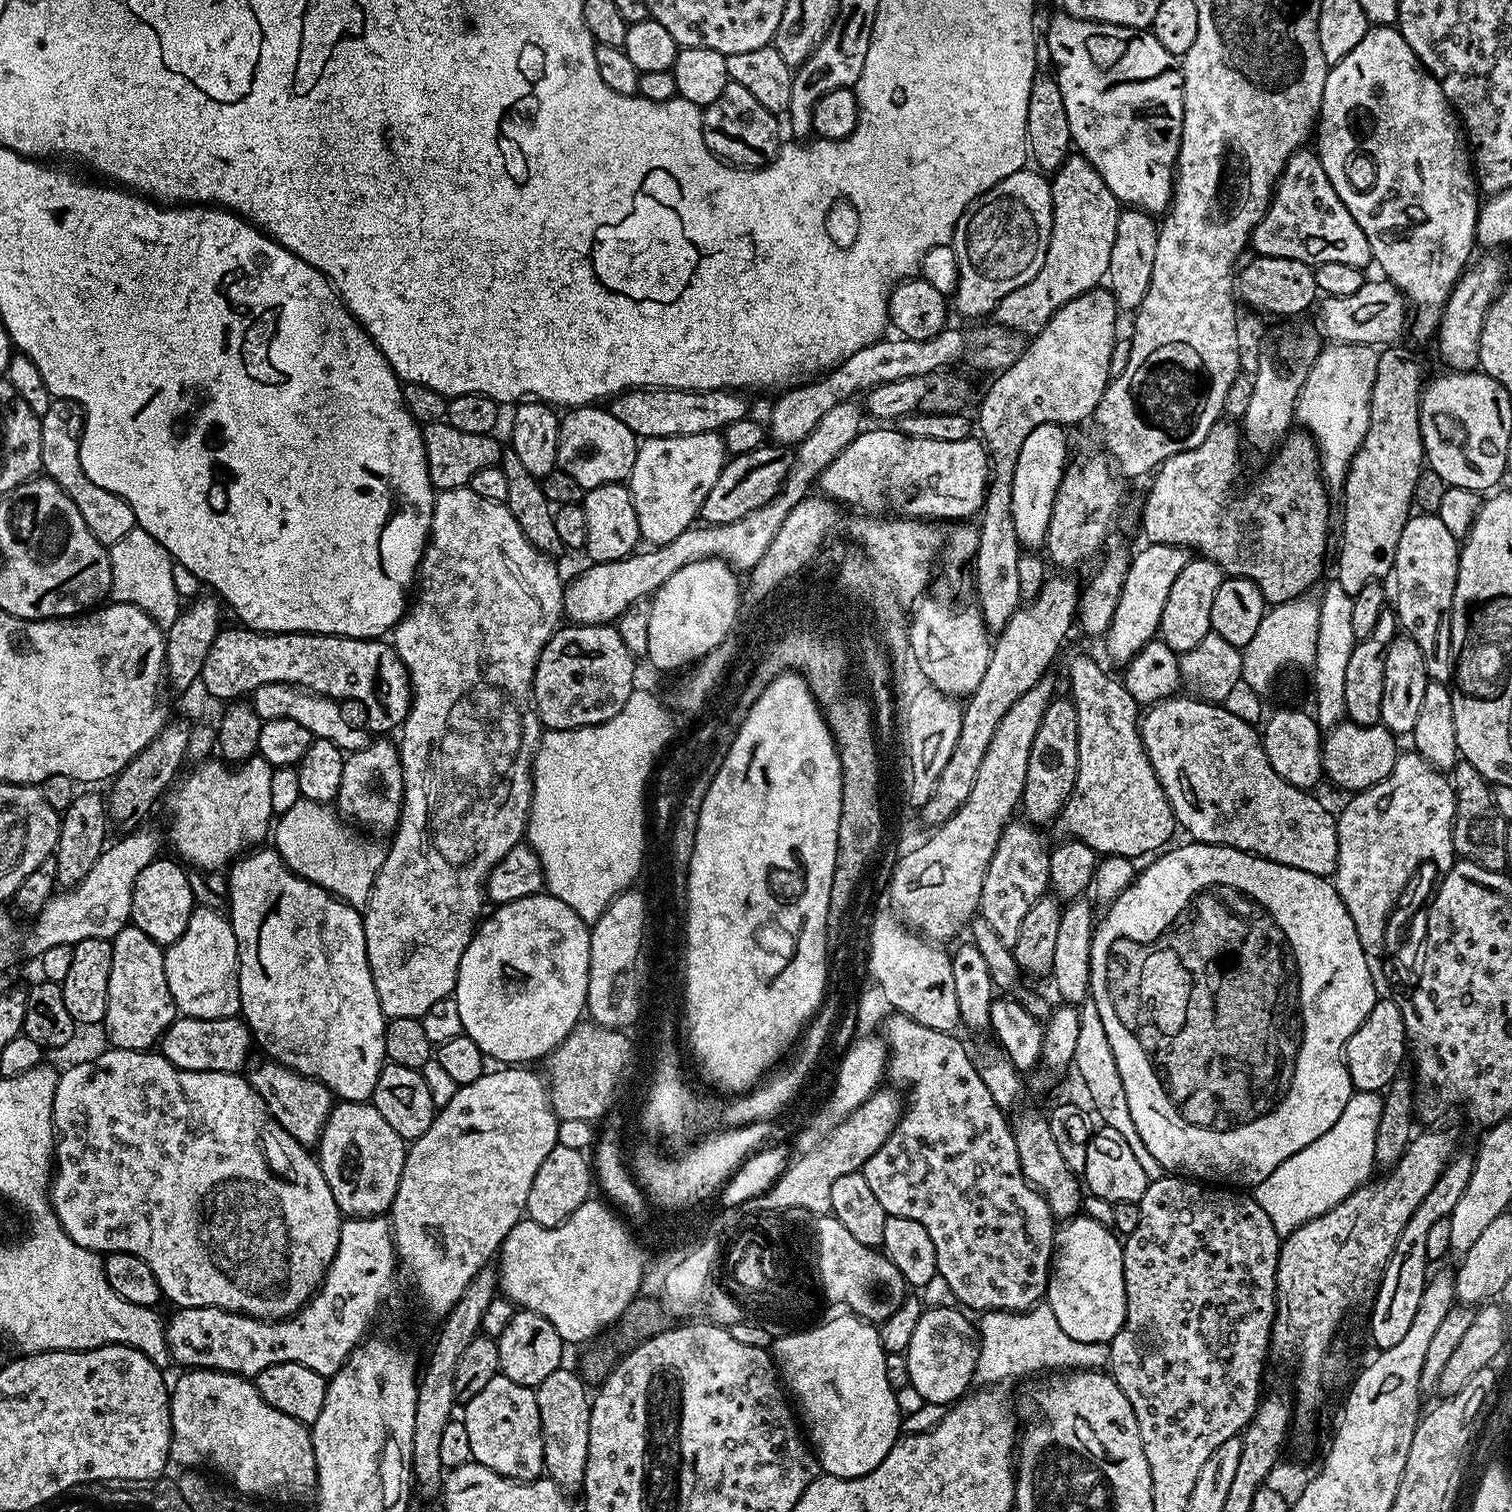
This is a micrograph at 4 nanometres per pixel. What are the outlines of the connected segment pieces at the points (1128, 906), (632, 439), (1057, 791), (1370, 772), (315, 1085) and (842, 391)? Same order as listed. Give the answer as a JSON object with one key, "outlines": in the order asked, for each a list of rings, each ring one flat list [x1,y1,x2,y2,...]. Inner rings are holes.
{"outlines":[[[1187,843,1181,848,1169,847,1161,851,1153,859,1157,860,1145,872,1143,869,1132,884,1122,890,1116,900,1107,905,1105,912,1108,913,1104,917,1102,915,1099,917,1090,946,1090,999,1098,1006,1098,1014,1102,1018,1102,1026,1106,1030,1106,1038,1110,1042,1114,1062,1118,1062,1118,1074,1122,1074,1122,1086,1126,1086,1126,1103,1130,1105,1130,1118,1134,1118,1134,1126,1143,1144,1146,1145,1146,1150,1150,1150,1150,1154,1154,1154,1154,1158,1158,1158,1161,1166,1172,1174,1179,1174,1185,1178,1193,1176,1197,1181,1215,1182,1220,1186,1231,1185,1231,1180,1241,1180,1244,1184,1255,1186,1270,1178,1270,1174,1274,1174,1274,1170,1282,1166,1282,1162,1286,1162,1286,1158,1294,1155,1298,1148,1310,1146,1310,1142,1322,1138,1328,1126,1342,1116,1342,1110,1346,1110,1346,1102,1350,1102,1354,1089,1348,1067,1344,1065,1344,1047,1348,1041,1347,1036,1354,1034,1354,1030,1358,1030,1358,1026,1366,1022,1366,1014,1370,1014,1370,1010,1376,1004,1378,984,1370,974,1370,966,1366,962,1362,942,1358,942,1358,930,1354,930,1354,918,1350,918,1346,906,1338,899,1335,883,1331,879,1306,874,1306,870,1291,868,1273,860,1265,860,1262,856,1254,856,1251,852,1243,852,1237,848,1227,848,1221,844]],[[581,406,565,413,560,421,556,459,559,471,570,474,570,478,576,479,578,486,586,490,627,481,634,470,638,447,638,437,632,433,630,426,618,422,612,411,604,406]],[[1056,698,1046,714,1042,714,1038,734,1034,734,1034,746,1030,746,1030,762,1026,766,1026,786,1022,797,1023,815,1037,826,1044,826,1047,820,1055,821,1074,790,1077,774,1078,714,1071,699]],[[1343,722,1329,731,1323,737,1324,746,1323,755,1323,775,1340,788,1349,788,1349,793,1355,794,1364,791,1364,789,1374,786,1378,782,1382,782,1382,778,1386,778,1390,774,1390,770,1394,770,1394,762,1398,755,1398,747,1396,748,1397,737,1390,729,1385,728,1383,724,1354,724,1351,722]],[[271,1058,261,1059,261,1064,253,1063,247,1069,246,1079,258,1095,268,1105,268,1113,290,1133,299,1144,316,1146,320,1143,320,1136,328,1116,334,1107,332,1091,322,1082,312,1076,303,1076,284,1064,277,1064],[252,1068,252,1069,251,1069],[249,1071,249,1072,248,1072]],[[999,326,976,328,969,336,962,329,952,327,945,327,944,331,939,332,934,338,925,340,881,338,876,343,867,344,862,350,850,354,823,378,813,379,816,380,813,384,800,384,797,388,782,393,780,401,773,406,772,413,769,414,768,420,766,419,766,428,771,439,773,436,776,439,773,441,784,446,801,444,816,429,818,422,822,422,822,414,826,414,826,410,832,410,841,401,855,397,855,392,863,393,886,382,898,382,902,378,914,378,947,369,955,360,963,358,967,348,974,359,984,360,986,367,1003,370,1010,367,1026,347,1023,339,1014,338,1009,329]]]}

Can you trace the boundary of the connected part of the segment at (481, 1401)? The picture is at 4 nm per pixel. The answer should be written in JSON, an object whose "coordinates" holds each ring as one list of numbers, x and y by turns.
{"coordinates":[[503,1374,490,1382,468,1404,463,1405,462,1419,470,1438,472,1460,511,1480,538,1480,545,1475,542,1426,533,1389,510,1382]]}

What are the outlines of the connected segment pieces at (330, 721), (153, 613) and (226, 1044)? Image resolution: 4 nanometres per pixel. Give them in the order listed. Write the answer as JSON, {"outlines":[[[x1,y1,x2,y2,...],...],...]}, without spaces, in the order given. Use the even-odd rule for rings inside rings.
{"outlines":[[[266,682,266,686,258,686,250,694,250,703,254,711,261,718,261,721,273,720,274,718,291,718,306,730,317,740,334,742,344,754,351,754,362,750,370,743,369,729,367,727,359,728,356,724,348,721,348,716,343,712,341,701,331,700,328,696,320,696,316,692,310,692,303,688,297,688,294,684,283,684,282,682]],[[135,527,126,534,126,538,118,538,108,548,108,557,112,567,111,599,117,604,138,606,159,628,166,630,178,618,182,607,182,599,174,588,174,577,171,573,174,559,159,542,146,530]],[[180,1016,176,1019,164,1031,158,1045,160,1055,166,1057,181,1072,239,1073,249,1063,248,1051,251,1048,254,1048,252,1033,249,1032,243,1019,194,1018,193,1016]]]}

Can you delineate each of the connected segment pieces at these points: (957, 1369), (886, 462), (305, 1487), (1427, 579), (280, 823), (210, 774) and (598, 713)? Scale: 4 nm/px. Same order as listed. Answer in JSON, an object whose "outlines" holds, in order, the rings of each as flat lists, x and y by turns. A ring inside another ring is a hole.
{"outlines":[[[959,1307,928,1308,920,1313,906,1355,909,1383,927,1403,951,1405,973,1387,976,1359,980,1353,978,1332,973,1321,971,1324,963,1314]],[[872,426,869,430,862,430,854,438,854,442,850,442,850,446,846,446,846,450,842,450,834,458,834,462,830,462,828,468,823,469,822,480,828,483,827,495,843,502,846,500,850,504,857,504,868,514,891,514,893,517,909,517,909,518,934,518,932,516,942,516,951,522,961,521,962,516,975,517,977,513,983,509,984,500,988,496,990,487,990,453,986,447,985,441,980,438,967,438,960,441,939,441,938,438,928,437,912,437,906,433,897,430,892,426]],[[194,1368,179,1374,176,1385,171,1385,168,1402,172,1427,170,1460,173,1465,181,1464,179,1467,184,1470,217,1468,232,1479,231,1487,237,1493,248,1498,265,1496,268,1500,296,1504,315,1493,316,1459,309,1425,298,1422,298,1418,290,1418,290,1414,282,1414,282,1410,274,1410,251,1379,229,1372,215,1372,212,1368]],[[1413,514,1408,517,1406,526,1402,526,1402,538,1398,538,1398,554,1394,558,1394,577,1396,576,1396,596,1394,592,1394,611,1399,627,1422,650,1422,662,1426,662,1429,681,1448,684,1454,676,1454,649,1450,634,1452,617,1452,599,1454,586,1458,582,1458,562,1460,561,1460,544,1438,514]],[[301,799,290,810,279,813,274,824,274,847,286,866,296,875,322,886,353,906,367,905,368,895,380,872,385,849,372,840,363,840,327,803]],[[257,754,235,766,219,758,208,758,193,768,196,769,184,781,181,779,167,797,168,812,172,815,168,836,181,861,189,860,200,868,223,869,245,850,259,845,273,827,270,806,273,767]],[[574,624,557,627,556,632,546,642,534,670,532,683,532,701,536,703,536,712,541,725,548,730,570,730,585,728,606,722,626,706,630,694,637,687,637,657,626,650,622,634,612,624]]]}

